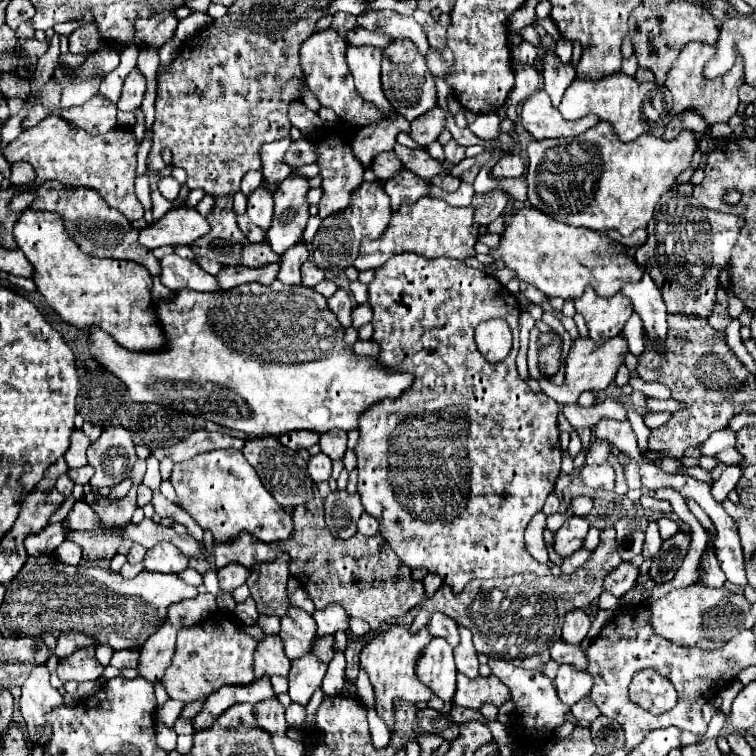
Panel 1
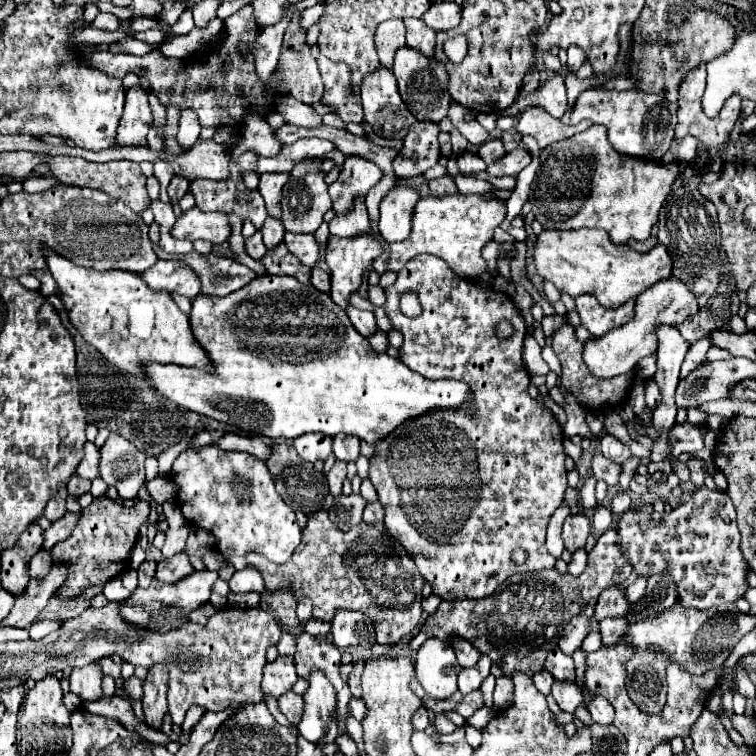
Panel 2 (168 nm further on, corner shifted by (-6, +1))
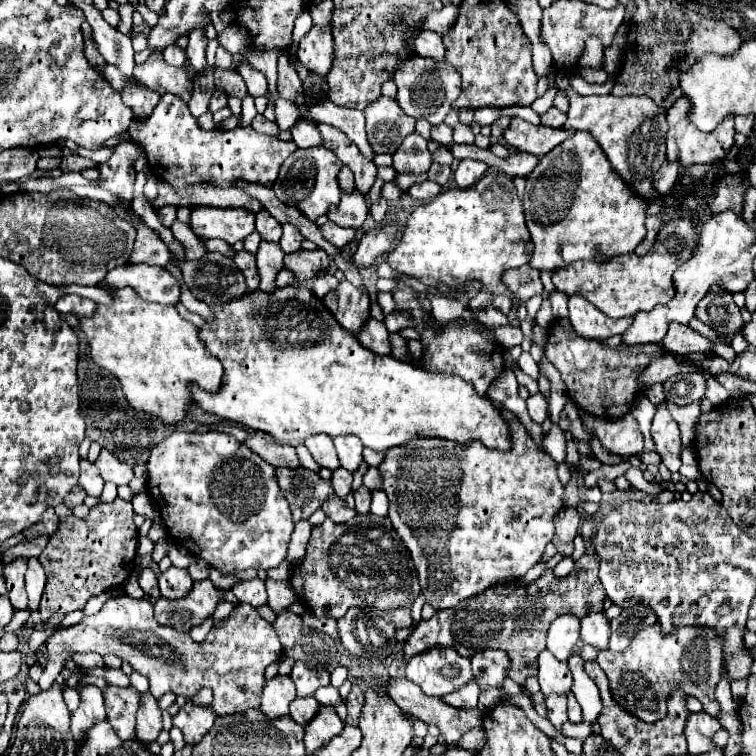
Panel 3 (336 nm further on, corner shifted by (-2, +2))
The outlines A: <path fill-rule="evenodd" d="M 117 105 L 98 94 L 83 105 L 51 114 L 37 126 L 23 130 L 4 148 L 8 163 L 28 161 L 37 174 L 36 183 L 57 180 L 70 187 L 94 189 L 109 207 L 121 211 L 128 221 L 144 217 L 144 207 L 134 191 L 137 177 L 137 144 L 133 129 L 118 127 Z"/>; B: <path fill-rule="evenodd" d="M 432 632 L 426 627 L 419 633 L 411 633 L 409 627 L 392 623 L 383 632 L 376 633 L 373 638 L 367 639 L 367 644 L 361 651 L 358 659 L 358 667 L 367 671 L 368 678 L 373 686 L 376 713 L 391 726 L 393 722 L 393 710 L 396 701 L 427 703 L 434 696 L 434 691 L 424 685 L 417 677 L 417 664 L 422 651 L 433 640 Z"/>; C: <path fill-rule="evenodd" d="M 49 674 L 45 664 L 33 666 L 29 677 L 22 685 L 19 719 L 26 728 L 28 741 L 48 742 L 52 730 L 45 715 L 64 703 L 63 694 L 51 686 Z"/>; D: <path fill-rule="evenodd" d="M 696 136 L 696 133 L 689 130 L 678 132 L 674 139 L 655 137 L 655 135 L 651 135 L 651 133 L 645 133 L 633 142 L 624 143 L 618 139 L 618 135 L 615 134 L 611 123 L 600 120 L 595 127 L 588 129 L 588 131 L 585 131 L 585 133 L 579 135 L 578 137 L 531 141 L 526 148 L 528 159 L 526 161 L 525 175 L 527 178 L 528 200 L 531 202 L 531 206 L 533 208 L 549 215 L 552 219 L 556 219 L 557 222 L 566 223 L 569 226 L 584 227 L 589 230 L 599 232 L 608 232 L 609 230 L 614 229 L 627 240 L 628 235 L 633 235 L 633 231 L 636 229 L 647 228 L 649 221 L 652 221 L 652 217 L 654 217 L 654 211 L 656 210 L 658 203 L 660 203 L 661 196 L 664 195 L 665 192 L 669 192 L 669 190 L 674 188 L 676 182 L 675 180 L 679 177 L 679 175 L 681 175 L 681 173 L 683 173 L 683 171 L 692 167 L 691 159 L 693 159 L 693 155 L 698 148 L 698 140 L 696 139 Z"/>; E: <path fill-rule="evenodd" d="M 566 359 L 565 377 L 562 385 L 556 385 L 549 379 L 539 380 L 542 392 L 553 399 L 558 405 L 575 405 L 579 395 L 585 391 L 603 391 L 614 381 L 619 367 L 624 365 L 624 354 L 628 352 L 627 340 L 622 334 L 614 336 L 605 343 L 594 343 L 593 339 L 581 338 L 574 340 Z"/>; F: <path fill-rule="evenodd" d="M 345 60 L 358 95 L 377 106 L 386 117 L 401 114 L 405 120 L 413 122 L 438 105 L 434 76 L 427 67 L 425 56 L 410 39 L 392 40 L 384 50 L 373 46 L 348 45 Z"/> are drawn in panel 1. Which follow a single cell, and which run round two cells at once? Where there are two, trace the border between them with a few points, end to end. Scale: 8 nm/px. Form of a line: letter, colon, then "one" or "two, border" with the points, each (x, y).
A: two, border (59, 116), (86, 129), (92, 134), (103, 133), (117, 126)
B: one
C: one
D: one
E: one
F: two, border (382, 50), (380, 85), (384, 96), (396, 113)

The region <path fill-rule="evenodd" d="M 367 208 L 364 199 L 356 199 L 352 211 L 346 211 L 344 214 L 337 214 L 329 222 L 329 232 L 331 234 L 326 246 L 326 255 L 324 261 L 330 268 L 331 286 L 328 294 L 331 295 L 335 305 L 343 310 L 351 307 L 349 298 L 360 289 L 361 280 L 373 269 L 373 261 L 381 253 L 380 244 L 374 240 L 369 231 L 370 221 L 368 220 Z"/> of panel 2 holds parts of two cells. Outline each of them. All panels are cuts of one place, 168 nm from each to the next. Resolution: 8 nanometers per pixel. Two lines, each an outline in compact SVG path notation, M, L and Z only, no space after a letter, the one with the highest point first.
M356 199L352 211L337 214L329 222L330 234L342 239L359 239L360 236L363 236L370 230L370 221L368 220L367 213L364 199Z
M367 231L359 239L342 239L341 237L333 235L328 239L329 242L325 250L326 255L324 256L324 261L331 270L331 286L328 294L331 295L335 305L345 311L347 307L352 306L349 298L352 294L356 295L360 289L361 280L371 272L371 269L373 269L373 261L382 253L382 246L374 240L371 233L371 231Z

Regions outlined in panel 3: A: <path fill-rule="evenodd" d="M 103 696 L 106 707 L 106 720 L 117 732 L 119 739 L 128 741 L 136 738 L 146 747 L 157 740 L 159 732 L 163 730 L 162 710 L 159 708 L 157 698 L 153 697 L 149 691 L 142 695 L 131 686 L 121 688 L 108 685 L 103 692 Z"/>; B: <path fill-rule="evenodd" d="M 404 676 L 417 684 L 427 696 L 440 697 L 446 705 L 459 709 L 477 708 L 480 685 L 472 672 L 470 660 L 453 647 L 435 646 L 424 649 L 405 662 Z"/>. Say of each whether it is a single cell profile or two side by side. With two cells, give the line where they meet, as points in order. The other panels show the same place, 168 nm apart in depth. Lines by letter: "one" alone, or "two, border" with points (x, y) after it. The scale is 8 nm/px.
A: two, border (141, 694), (135, 712), (136, 737)
B: two, border (474, 676), (463, 685), (440, 697)

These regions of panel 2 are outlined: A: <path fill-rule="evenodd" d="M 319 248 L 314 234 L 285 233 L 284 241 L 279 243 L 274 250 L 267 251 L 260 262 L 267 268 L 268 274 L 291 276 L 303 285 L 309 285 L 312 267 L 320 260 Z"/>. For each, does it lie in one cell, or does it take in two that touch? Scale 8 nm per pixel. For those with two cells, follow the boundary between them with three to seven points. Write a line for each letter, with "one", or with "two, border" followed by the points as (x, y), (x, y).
A: two, border (284, 240), (286, 247), (302, 263), (311, 267)

